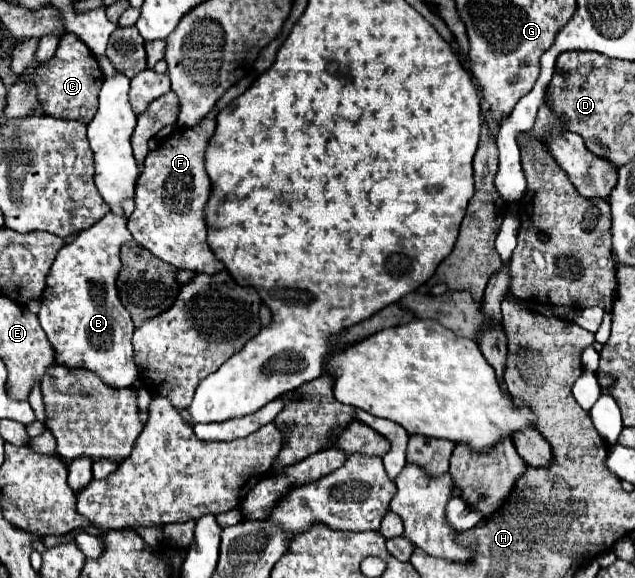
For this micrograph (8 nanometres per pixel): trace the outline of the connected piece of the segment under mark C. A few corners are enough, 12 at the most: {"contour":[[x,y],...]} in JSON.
{"contour":[[71,32],[31,74],[45,114],[89,124],[105,76]]}

